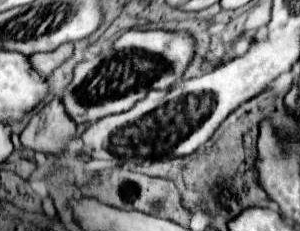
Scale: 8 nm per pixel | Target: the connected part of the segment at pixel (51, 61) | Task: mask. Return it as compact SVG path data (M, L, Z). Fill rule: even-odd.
M62 44L60 48L56 48L54 52L46 52L46 54L34 54L30 56L30 64L34 68L34 72L48 76L56 66L60 66L64 60L68 60L72 56L72 44Z

